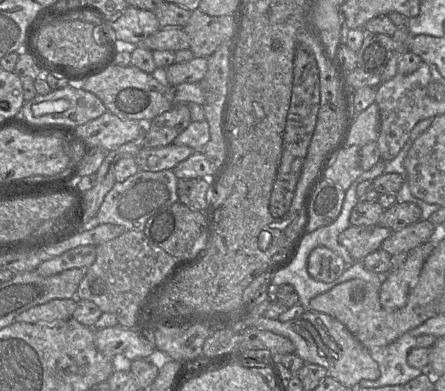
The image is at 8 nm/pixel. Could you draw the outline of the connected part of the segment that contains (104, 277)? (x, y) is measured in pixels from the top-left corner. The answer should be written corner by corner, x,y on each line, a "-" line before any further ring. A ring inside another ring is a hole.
127,230
96,248
96,259
86,269
75,298
94,302
102,312
116,315
122,327
133,328
139,309
150,291
183,261
154,244
143,230

